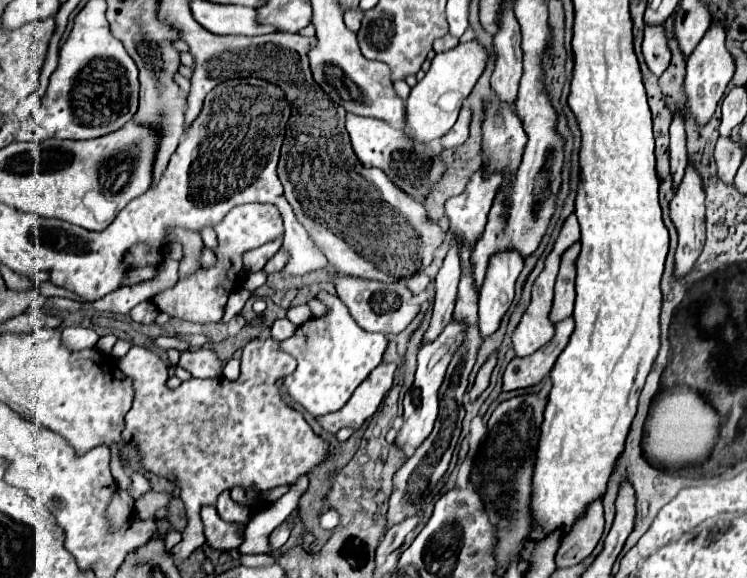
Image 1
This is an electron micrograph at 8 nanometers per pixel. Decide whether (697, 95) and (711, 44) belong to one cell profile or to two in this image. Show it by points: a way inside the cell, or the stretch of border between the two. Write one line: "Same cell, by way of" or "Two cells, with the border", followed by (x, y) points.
Same cell, by way of (693, 70)

